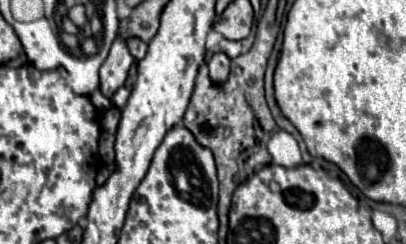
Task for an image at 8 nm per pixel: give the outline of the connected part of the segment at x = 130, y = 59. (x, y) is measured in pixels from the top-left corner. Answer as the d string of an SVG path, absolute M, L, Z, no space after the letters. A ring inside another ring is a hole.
M118 36L110 48L108 58L104 60L104 64L100 68L100 90L104 96L112 98L112 94L120 86L124 86L134 62L136 62L134 56L126 48L126 40L122 36Z

